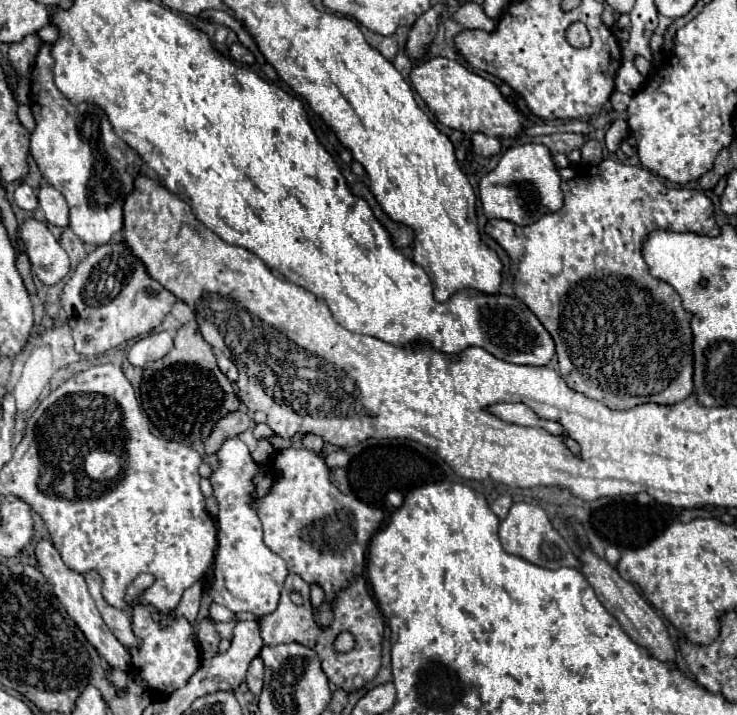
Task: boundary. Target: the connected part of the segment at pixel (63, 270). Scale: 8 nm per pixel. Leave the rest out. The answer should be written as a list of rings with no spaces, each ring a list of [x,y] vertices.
[[[27,219],[19,227],[25,253],[37,279],[45,285],[57,285],[69,273],[69,257],[49,227],[37,219]]]

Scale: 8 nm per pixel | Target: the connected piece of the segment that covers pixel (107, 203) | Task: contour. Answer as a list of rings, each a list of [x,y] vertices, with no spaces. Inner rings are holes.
[[[43,43],[37,53],[37,63],[31,75],[31,111],[35,117],[35,131],[31,135],[31,155],[37,161],[45,181],[53,185],[57,191],[63,193],[63,197],[69,203],[71,209],[71,223],[69,227],[75,231],[75,235],[89,243],[89,245],[105,245],[113,239],[117,231],[123,229],[123,199],[127,199],[133,191],[133,181],[141,173],[149,173],[151,179],[159,179],[145,161],[127,147],[113,131],[105,111],[99,105],[93,103],[79,103],[73,105],[53,83],[53,57],[51,57],[51,45]]]

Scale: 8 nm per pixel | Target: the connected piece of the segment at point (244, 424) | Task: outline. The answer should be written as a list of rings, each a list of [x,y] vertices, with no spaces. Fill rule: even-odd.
[[[241,411],[227,415],[223,421],[219,421],[219,425],[213,429],[211,437],[205,441],[205,453],[207,453],[207,455],[217,453],[219,447],[221,447],[227,439],[237,437],[239,433],[247,431],[249,425],[251,425],[251,419],[249,419],[245,413],[241,413]]]

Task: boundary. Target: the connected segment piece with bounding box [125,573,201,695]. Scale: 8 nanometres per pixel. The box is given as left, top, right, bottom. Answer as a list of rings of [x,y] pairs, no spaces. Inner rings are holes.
[[[141,573],[135,577],[135,581],[129,585],[125,593],[125,601],[131,611],[131,627],[135,637],[141,641],[139,647],[129,647],[131,665],[137,671],[137,675],[143,679],[143,683],[163,695],[171,695],[173,691],[187,685],[187,681],[195,675],[195,671],[201,665],[199,647],[195,643],[195,627],[185,617],[175,617],[173,613],[165,613],[167,621],[161,625],[153,619],[155,613],[161,613],[153,605],[137,603],[137,599],[155,583],[155,577],[149,573]]]

